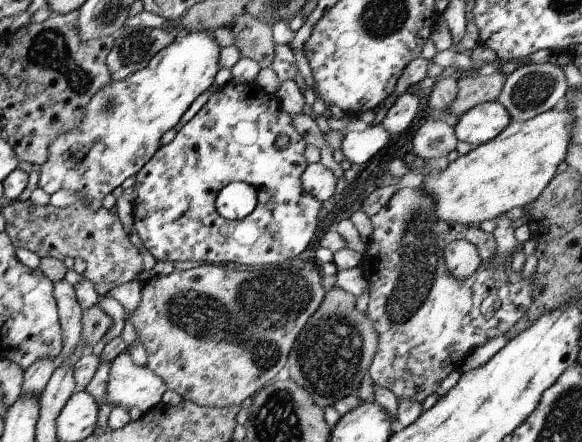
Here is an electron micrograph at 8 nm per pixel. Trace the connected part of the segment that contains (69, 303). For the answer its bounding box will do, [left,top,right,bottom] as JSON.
[54,278,83,365]

